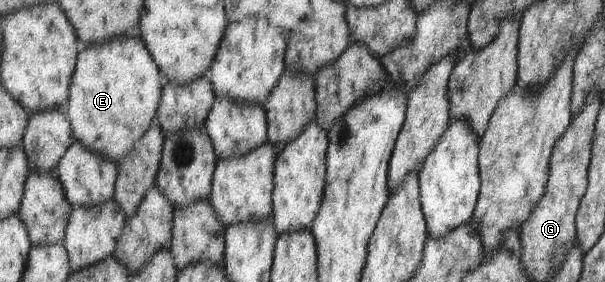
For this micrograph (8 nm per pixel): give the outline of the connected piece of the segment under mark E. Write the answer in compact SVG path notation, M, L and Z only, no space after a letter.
M141 34L131 37L113 37L109 41L95 43L91 47L83 45L71 84L68 103L64 108L69 123L73 126L74 138L89 151L119 165L129 153L133 153L135 145L145 137L145 133L158 119L165 82L164 73L151 57L151 52L147 49Z

